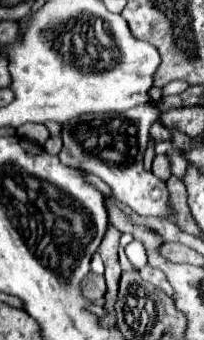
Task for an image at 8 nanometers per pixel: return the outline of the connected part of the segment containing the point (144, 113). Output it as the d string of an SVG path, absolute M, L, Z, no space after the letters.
M144 103L138 105L134 109L122 111L122 113L86 113L80 117L74 117L66 123L62 123L62 141L64 147L60 151L60 161L68 167L76 167L76 169L84 169L96 177L100 177L104 183L108 183L114 191L114 197L120 199L122 203L126 203L134 213L138 213L140 217L158 217L158 219L170 219L172 215L172 203L170 203L170 193L164 181L160 181L158 177L154 177L152 173L144 171L142 167L142 155L148 143L148 131L150 125L160 117L160 109L154 103Z

